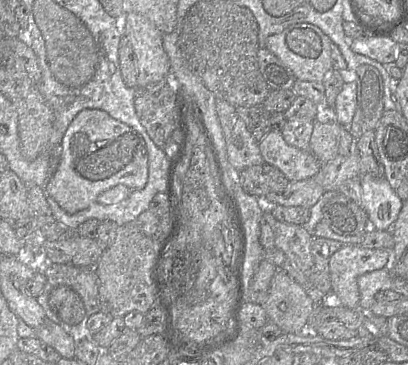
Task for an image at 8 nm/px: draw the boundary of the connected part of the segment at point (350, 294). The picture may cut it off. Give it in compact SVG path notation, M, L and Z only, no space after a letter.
M346 244L330 258L330 280L333 302L357 309L360 302L358 277L382 268L389 268L392 254L387 249L368 249Z

